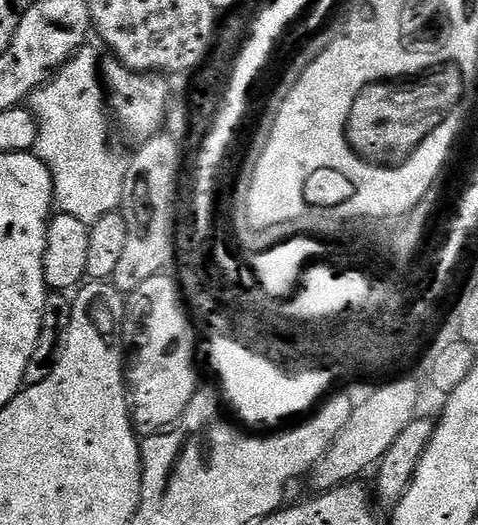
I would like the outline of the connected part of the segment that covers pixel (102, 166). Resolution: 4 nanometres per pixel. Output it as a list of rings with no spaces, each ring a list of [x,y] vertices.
[[[74,55],[65,65],[62,65],[41,88],[34,91],[32,97],[28,98],[28,108],[33,110],[33,117],[37,120],[37,144],[35,152],[37,158],[47,167],[47,171],[51,171],[51,179],[53,180],[53,204],[57,213],[66,213],[74,219],[79,219],[85,225],[92,225],[93,222],[103,219],[103,215],[108,213],[116,213],[120,210],[121,200],[123,199],[123,187],[125,186],[125,170],[126,162],[121,161],[121,157],[115,150],[109,146],[109,125],[111,129],[111,113],[107,108],[107,98],[105,95],[105,86],[101,80],[99,72],[98,58],[81,57],[82,55]]]

